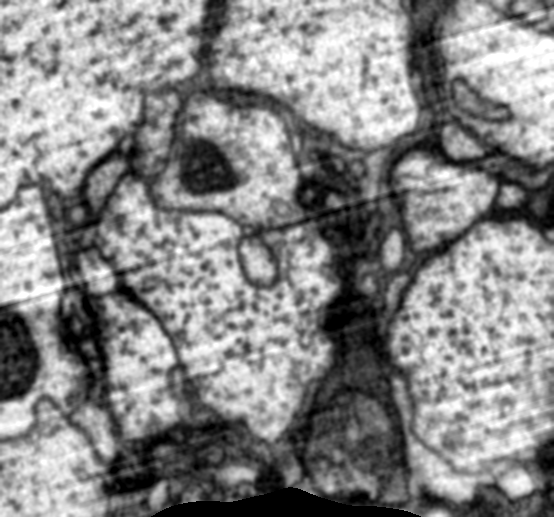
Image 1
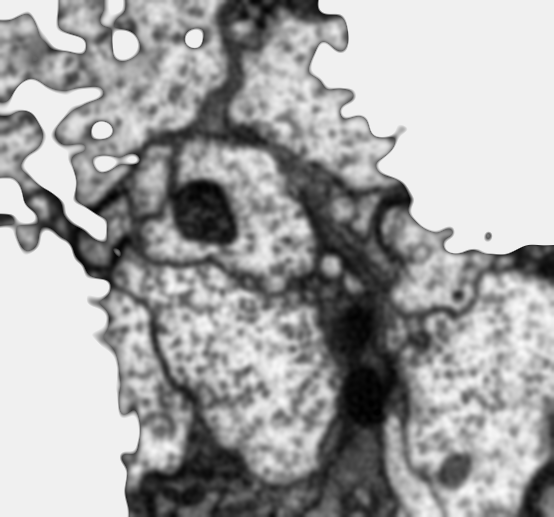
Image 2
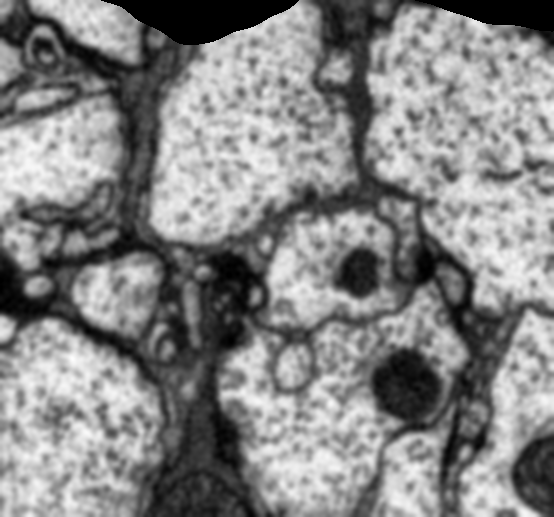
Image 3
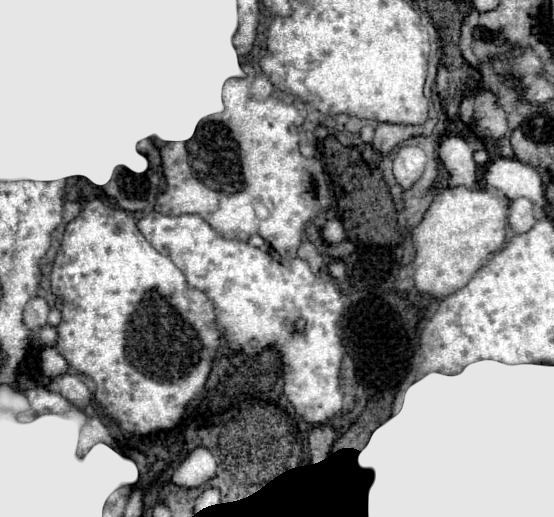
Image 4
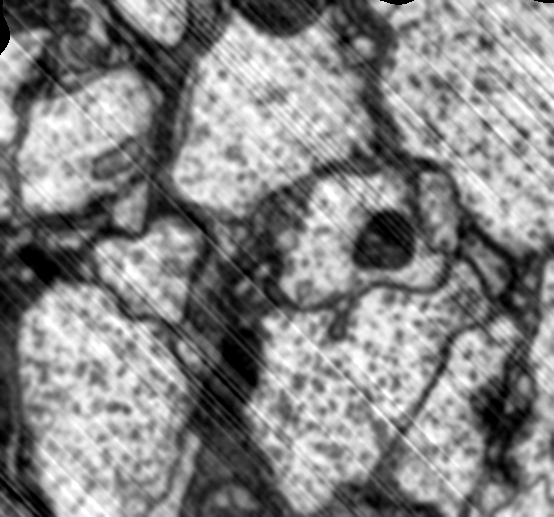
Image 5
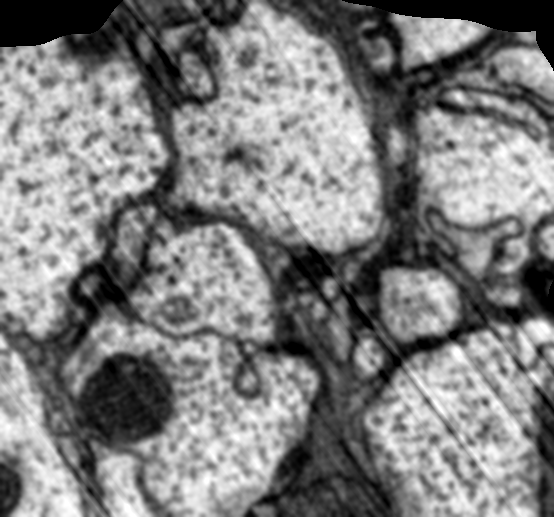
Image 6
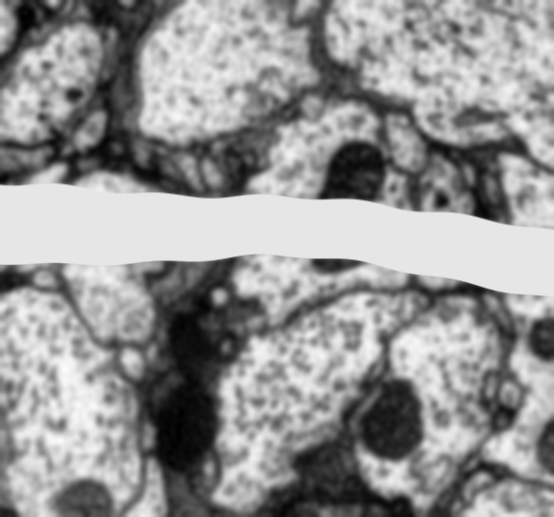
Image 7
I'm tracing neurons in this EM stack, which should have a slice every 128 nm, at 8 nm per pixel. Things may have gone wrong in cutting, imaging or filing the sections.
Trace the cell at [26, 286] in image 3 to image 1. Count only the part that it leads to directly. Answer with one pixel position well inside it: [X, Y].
[511, 196]

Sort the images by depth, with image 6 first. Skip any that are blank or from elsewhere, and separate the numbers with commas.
6, 3, 1, 5, 2, 7, 4

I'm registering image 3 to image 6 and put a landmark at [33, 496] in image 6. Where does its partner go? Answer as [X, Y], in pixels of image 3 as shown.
[503, 482]

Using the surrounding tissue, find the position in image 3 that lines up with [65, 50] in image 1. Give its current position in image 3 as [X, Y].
[500, 163]

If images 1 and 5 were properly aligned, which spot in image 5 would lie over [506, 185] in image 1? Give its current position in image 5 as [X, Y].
[86, 250]

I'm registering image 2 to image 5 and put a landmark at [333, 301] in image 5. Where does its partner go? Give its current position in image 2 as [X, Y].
[253, 275]

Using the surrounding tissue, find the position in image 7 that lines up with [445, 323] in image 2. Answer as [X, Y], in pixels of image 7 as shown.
[107, 339]

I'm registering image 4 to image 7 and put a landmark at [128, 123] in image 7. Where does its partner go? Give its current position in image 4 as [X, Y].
[444, 117]

